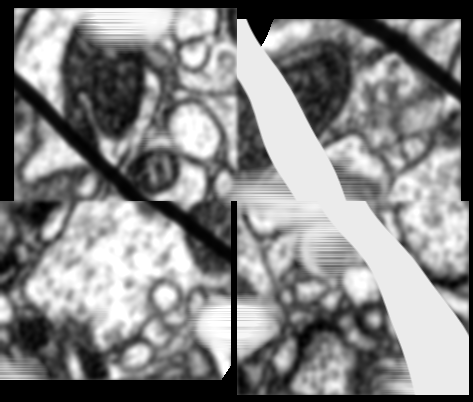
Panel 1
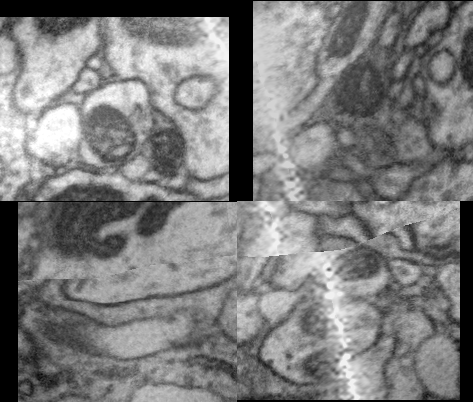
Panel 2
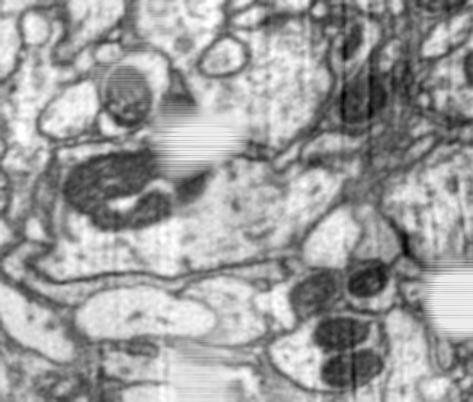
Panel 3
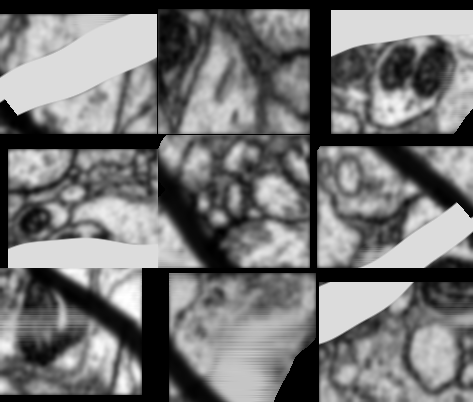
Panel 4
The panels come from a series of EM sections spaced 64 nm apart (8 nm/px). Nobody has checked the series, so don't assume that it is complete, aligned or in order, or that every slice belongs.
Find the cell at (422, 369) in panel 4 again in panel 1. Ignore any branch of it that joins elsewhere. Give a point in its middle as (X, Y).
(191, 127)

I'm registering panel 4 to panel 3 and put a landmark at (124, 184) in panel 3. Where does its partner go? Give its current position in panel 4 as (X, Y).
(48, 314)

